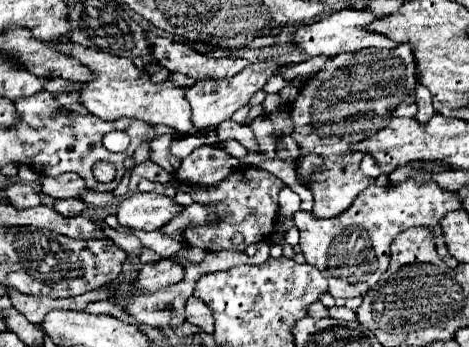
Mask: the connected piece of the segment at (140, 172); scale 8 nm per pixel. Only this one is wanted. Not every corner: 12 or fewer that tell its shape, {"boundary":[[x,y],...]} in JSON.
{"boundary":[[157,163],[135,165],[129,179],[129,191],[137,189],[141,179],[169,181],[169,173]]}

